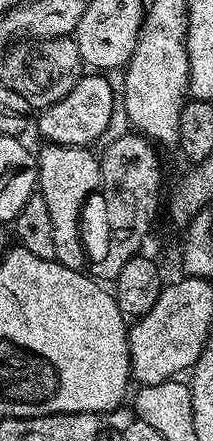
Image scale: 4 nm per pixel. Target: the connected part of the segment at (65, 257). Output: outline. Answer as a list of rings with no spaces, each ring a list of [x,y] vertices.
[[[53,144],[43,145],[42,151],[37,151],[36,157],[38,159],[38,190],[41,193],[44,204],[48,204],[48,216],[52,216],[52,240],[54,241],[54,258],[62,262],[68,268],[73,270],[82,270],[86,262],[86,250],[82,247],[82,226],[78,221],[82,218],[82,205],[90,198],[90,193],[97,191],[102,184],[102,163],[97,153],[93,154],[93,149],[84,146],[55,146]]]

